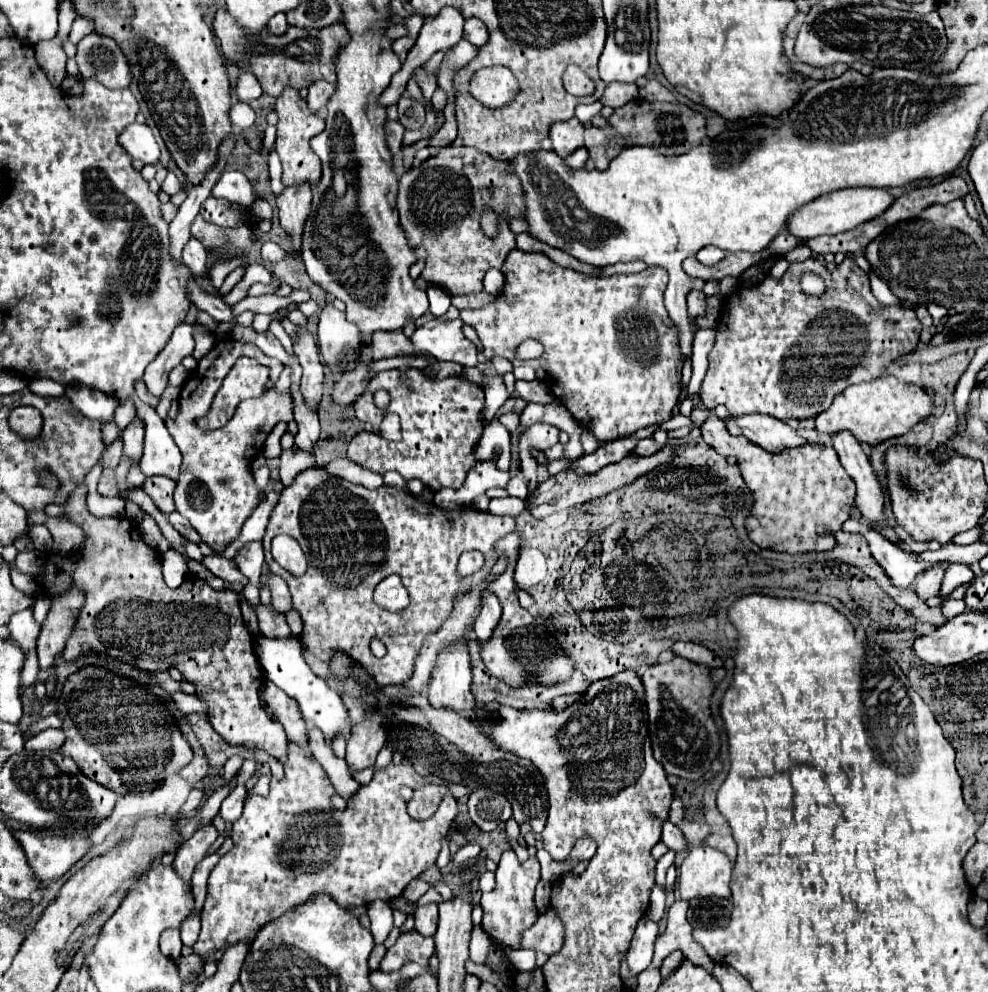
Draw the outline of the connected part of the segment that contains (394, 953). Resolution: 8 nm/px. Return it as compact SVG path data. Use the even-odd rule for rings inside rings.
M417 932L401 934L397 944L387 950L387 956L381 962L381 970L401 970L401 966L407 962L419 962L421 966L427 966L433 952L433 938L425 938Z

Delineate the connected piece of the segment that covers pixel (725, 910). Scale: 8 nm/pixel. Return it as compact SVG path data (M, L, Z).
M695 898L689 902L687 920L695 928L711 930L719 926L727 926L731 918L733 904L729 898Z

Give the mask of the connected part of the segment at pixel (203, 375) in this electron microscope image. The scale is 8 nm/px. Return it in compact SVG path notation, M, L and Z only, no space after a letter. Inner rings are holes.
M227 340L227 344L215 344L215 348L199 362L197 372L189 376L185 386L179 394L179 414L173 420L167 420L165 426L169 434L173 436L175 444L179 446L183 454L181 464L181 476L177 480L175 488L175 508L179 514L183 514L193 528L199 532L201 540L213 550L221 552L225 550L233 540L239 538L241 528L245 520L253 514L253 510L263 502L265 494L259 490L253 482L251 474L251 462L263 452L263 442L267 434L273 430L273 426L279 420L291 420L291 396L277 394L276 382L283 370L283 364L279 360L273 360L265 356L257 346L245 346L245 344L233 344ZM241 356L255 358L259 364L267 366L270 370L270 380L273 387L265 396L243 400L235 411L235 416L227 426L215 432L203 432L195 420L203 414L207 414L213 396L217 388L221 386L221 380L225 378L225 372L231 370L231 362L235 362Z

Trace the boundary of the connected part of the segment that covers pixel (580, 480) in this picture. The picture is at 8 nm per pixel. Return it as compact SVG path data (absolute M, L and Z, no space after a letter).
M667 444L663 448L663 452L655 454L653 458L635 458L635 456L625 456L621 462L617 464L609 464L605 466L603 470L599 470L597 474L587 474L587 476L579 476L575 472L559 472L557 476L545 480L539 484L539 488L535 492L531 492L527 496L527 508L531 512L533 518L541 520L553 512L559 512L559 510L567 510L571 506L577 506L577 504L583 504L583 502L589 502L593 498L601 498L605 494L609 494L611 490L617 490L625 484L631 484L633 480L637 480L639 476L651 472L653 468L657 468L659 464L665 464L665 462L671 462L673 460L673 448L671 444Z

